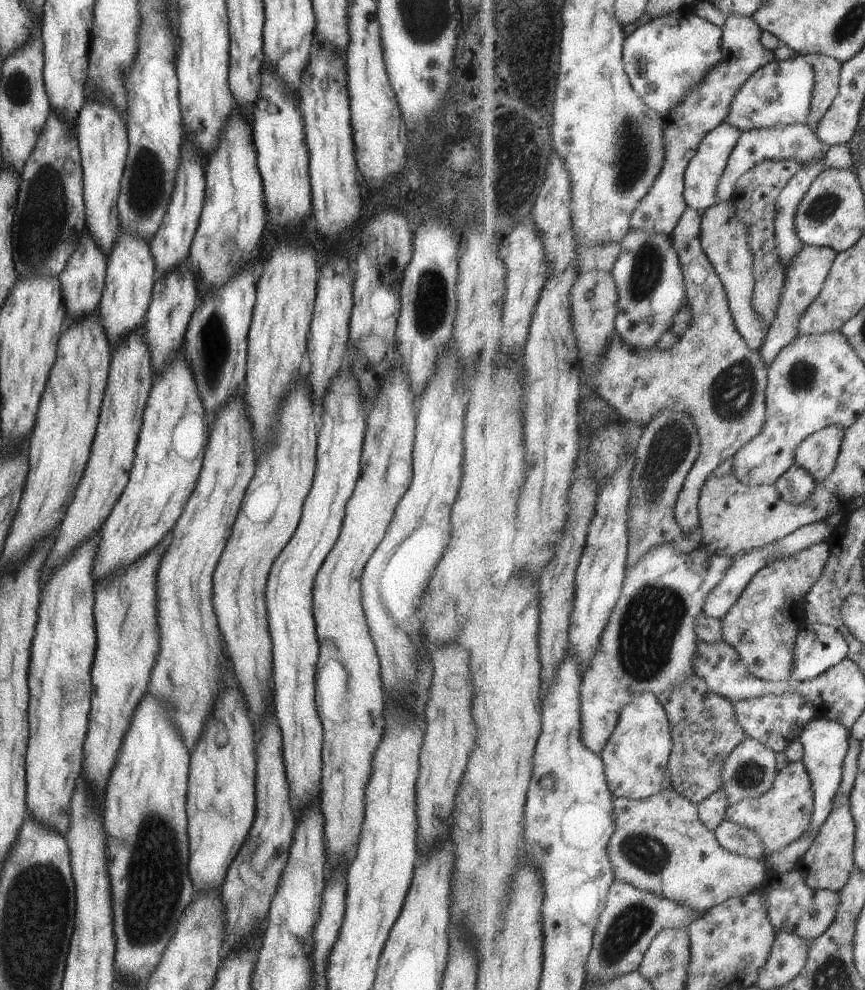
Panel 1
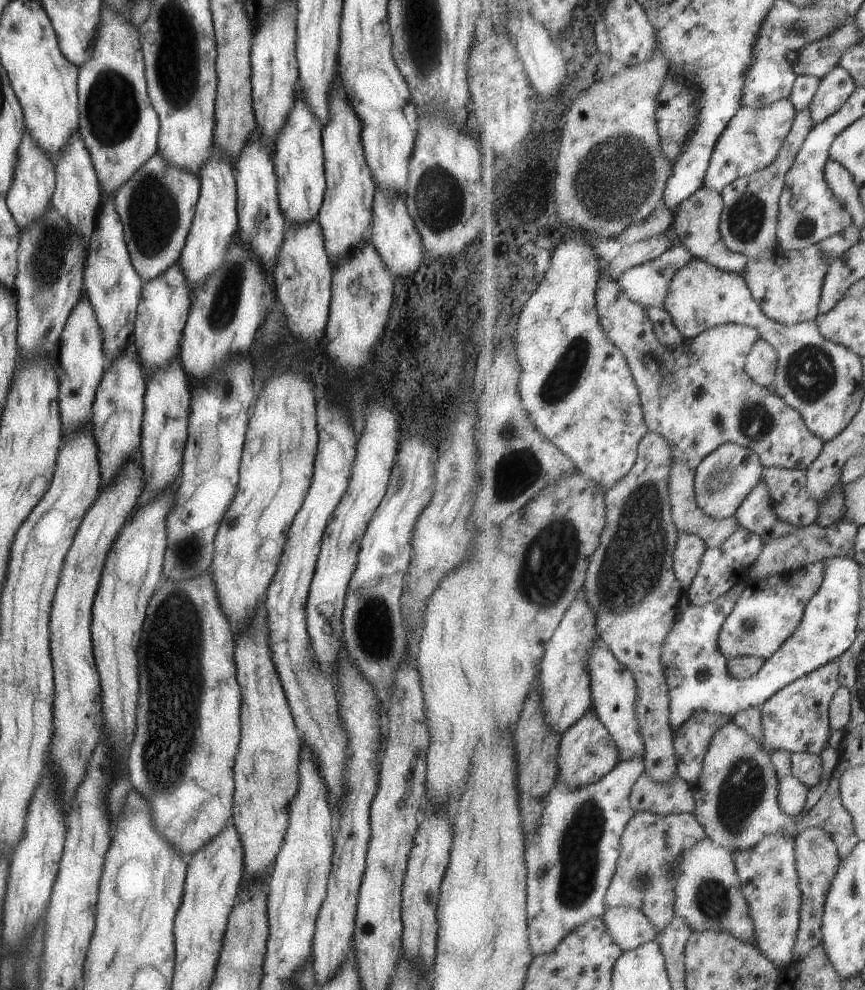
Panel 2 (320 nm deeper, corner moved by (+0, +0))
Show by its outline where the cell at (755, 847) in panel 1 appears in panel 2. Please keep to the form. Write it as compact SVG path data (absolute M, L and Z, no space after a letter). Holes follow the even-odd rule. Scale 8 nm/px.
M771 834L749 850L733 852L745 900L751 909L756 946L774 963L787 967L795 958L801 928L803 892L797 870L796 838Z

